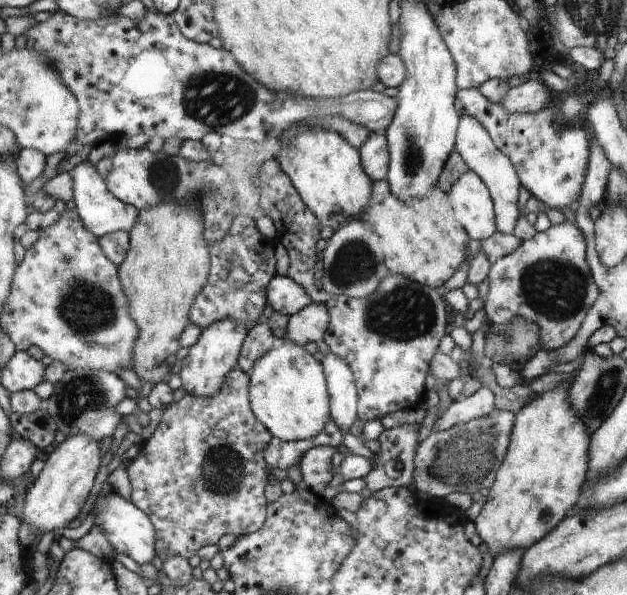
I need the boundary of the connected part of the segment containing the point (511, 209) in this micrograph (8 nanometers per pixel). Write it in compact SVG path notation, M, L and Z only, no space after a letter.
M464 116L460 120L459 138L456 139L456 152L466 162L468 168L472 172L477 173L483 179L484 184L491 189L491 194L495 198L496 216L498 217L498 230L500 234L512 235L516 222L520 218L518 192L520 192L521 182L510 159L506 158L506 155L502 154L496 148L488 132L472 116Z

